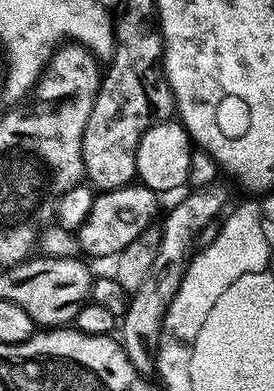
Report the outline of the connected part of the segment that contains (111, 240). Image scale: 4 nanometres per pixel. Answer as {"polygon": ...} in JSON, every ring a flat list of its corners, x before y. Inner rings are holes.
{"polygon":[[131,182,123,188,113,188,111,192,99,191,92,202,92,210,88,210,88,218,84,218,84,222,77,230,76,239,79,249,83,253,86,251,90,256,116,257,130,242,136,241,151,227,153,223,151,221,158,212,158,200,160,200,159,193,151,188,145,188,141,182]]}

